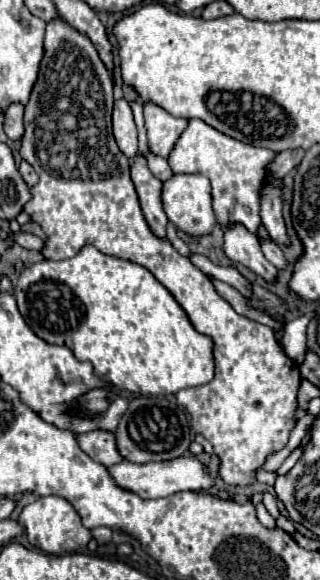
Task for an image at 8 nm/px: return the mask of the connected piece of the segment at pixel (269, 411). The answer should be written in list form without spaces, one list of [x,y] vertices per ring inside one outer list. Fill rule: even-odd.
[[[60,16],[50,20],[46,26],[44,58],[40,64],[38,80],[30,92],[28,104],[24,106],[26,132],[22,136],[20,156],[40,176],[40,182],[30,190],[32,198],[24,204],[24,212],[46,232],[46,242],[42,248],[44,258],[72,258],[84,244],[94,244],[102,254],[130,260],[148,268],[168,288],[174,300],[188,314],[192,326],[214,342],[216,362],[216,374],[212,382],[196,388],[184,388],[176,394],[176,400],[188,412],[192,430],[202,434],[214,446],[214,454],[220,460],[220,478],[232,486],[256,484],[256,472],[264,468],[264,462],[270,454],[276,454],[288,444],[290,432],[296,426],[294,414],[298,410],[300,370],[296,362],[292,362],[284,354],[272,328],[236,314],[234,308],[216,294],[210,278],[204,272],[200,272],[186,256],[182,256],[170,240],[162,240],[150,230],[140,210],[134,184],[130,180],[128,158],[120,152],[112,136],[112,86],[112,76],[102,64],[92,40],[86,34],[74,30]]]

